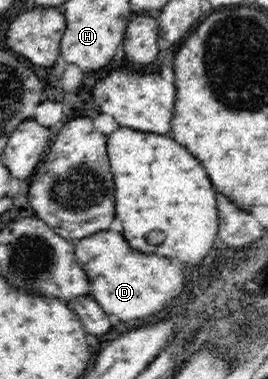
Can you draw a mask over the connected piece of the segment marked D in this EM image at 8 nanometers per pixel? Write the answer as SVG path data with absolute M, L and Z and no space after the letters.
M108 229L87 238L72 240L72 243L75 258L89 281L92 297L98 301L101 309L105 310L107 315L117 314L120 321L129 322L131 326L141 324L143 320L151 320L153 316L167 310L183 290L183 272L179 268L181 265L159 254L145 254L133 249L122 232L111 232Z

